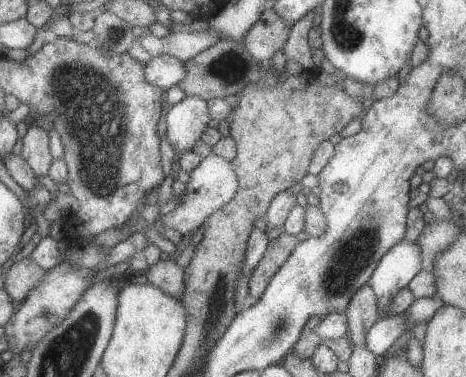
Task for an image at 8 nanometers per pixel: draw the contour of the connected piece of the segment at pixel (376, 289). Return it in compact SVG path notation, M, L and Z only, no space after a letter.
M399 241L382 255L367 282L376 296L380 319L386 318L384 313L394 294L406 288L410 279L424 268L418 242Z

